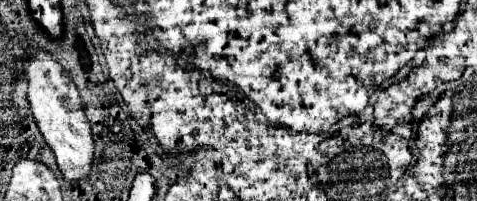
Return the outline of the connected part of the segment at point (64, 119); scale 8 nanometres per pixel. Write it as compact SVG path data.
M30 50L30 60L26 62L26 76L28 76L28 100L30 100L34 120L46 144L56 154L64 180L70 184L78 184L80 180L86 180L92 170L96 144L92 140L92 130L84 114L78 88L70 80L68 72L60 66L60 62L52 58L52 54L40 50Z

